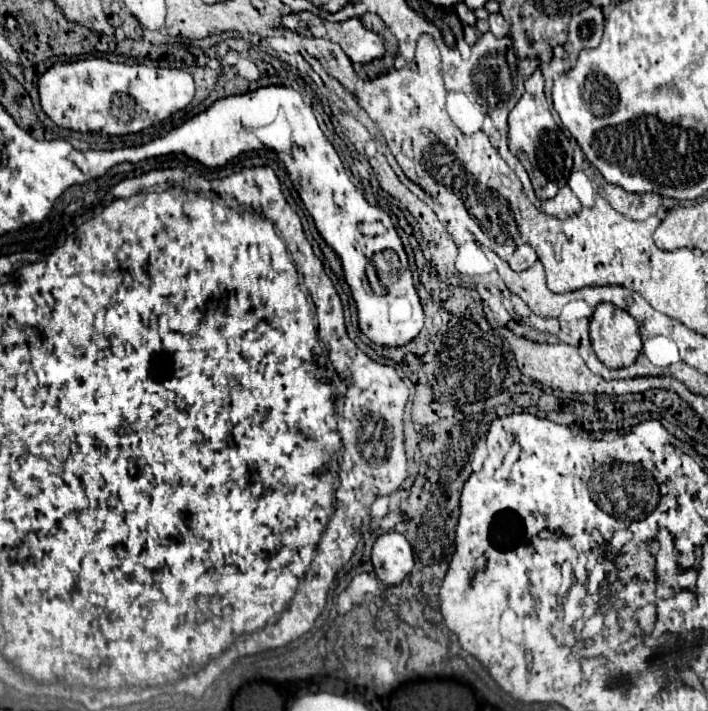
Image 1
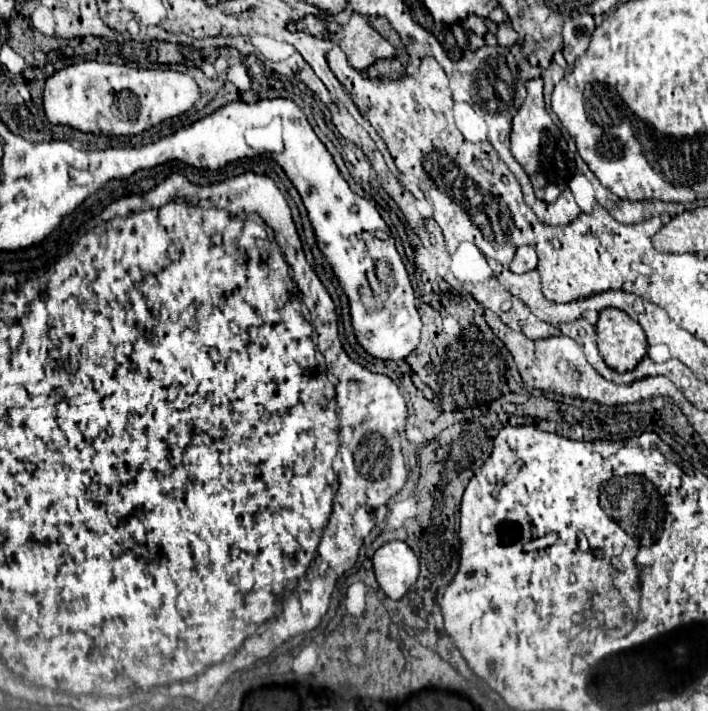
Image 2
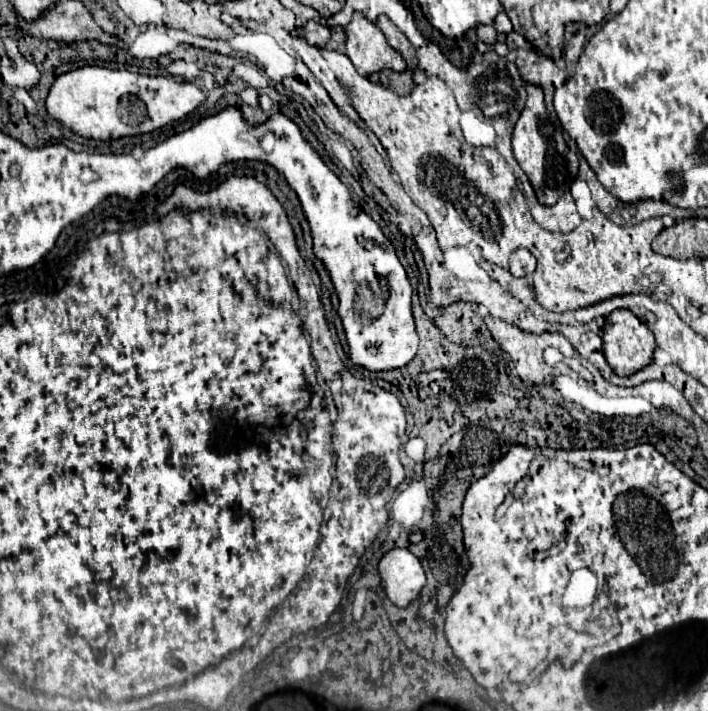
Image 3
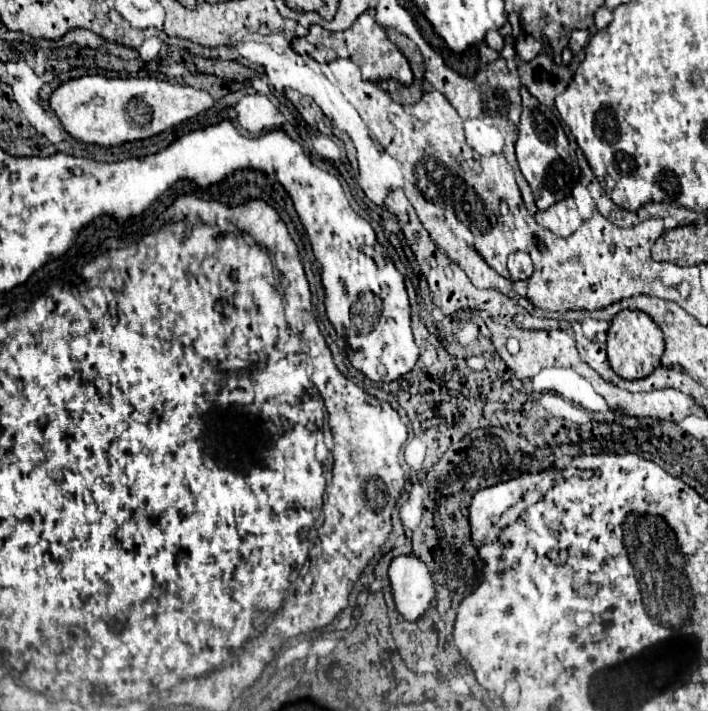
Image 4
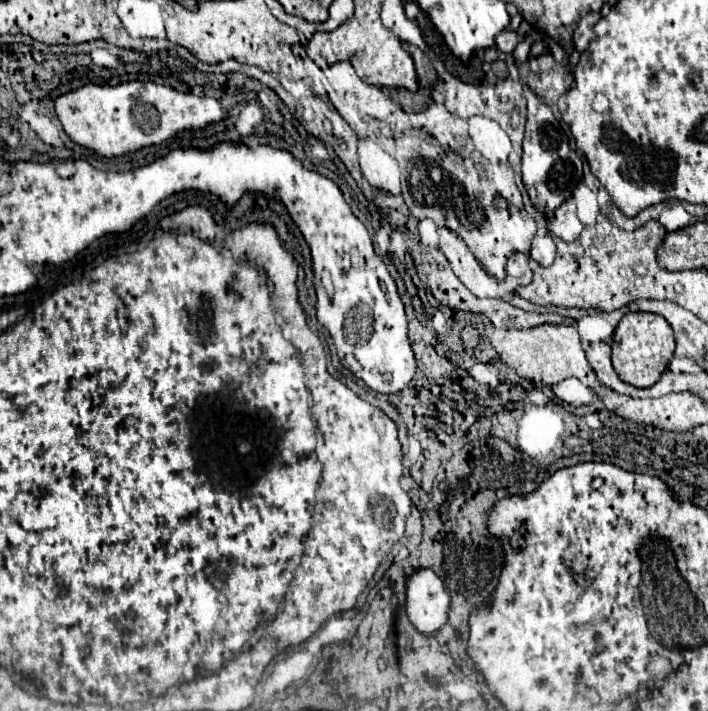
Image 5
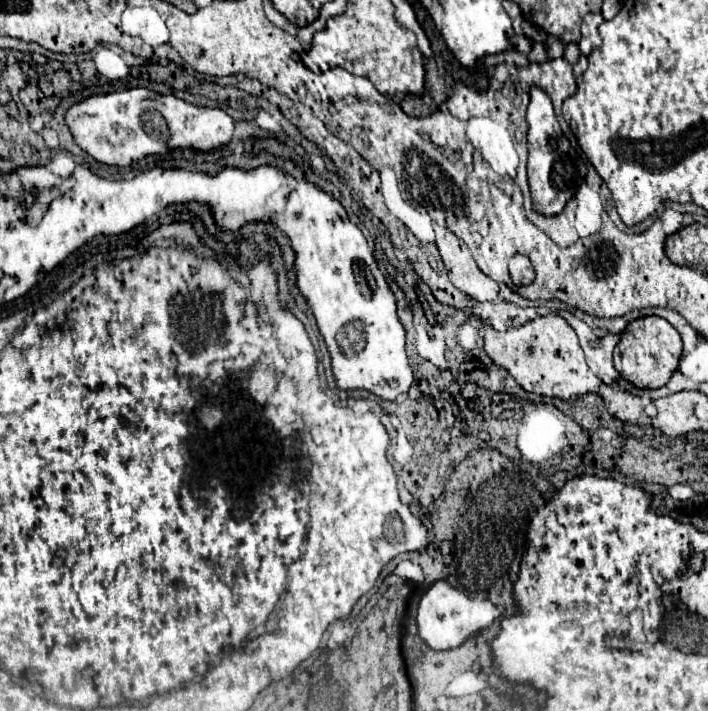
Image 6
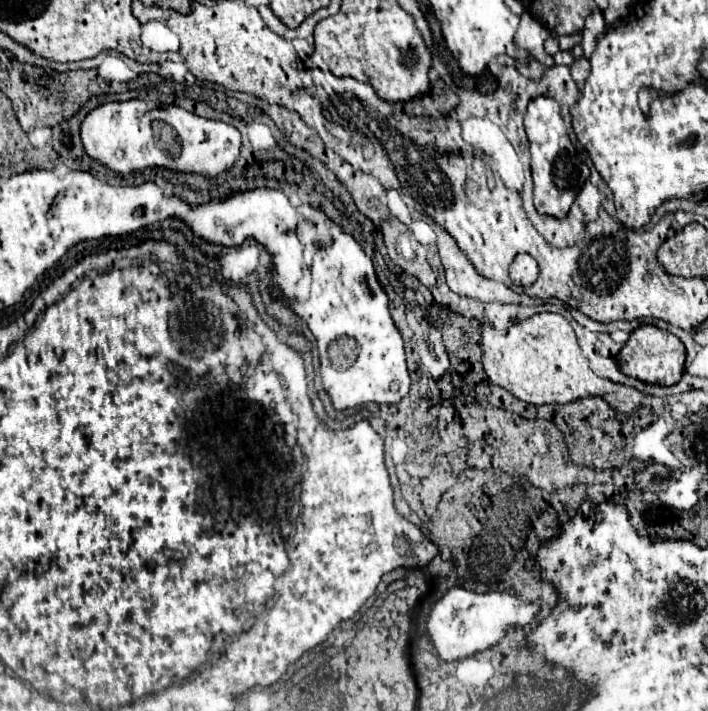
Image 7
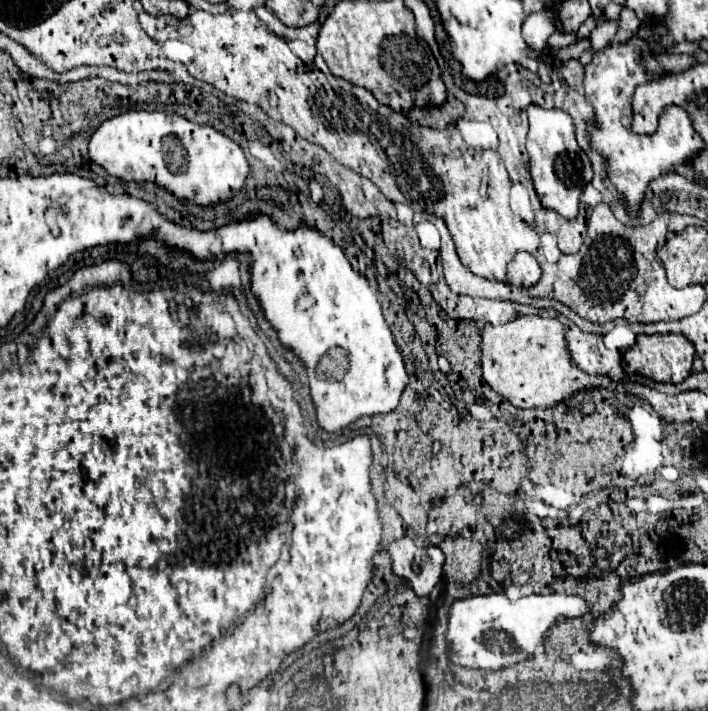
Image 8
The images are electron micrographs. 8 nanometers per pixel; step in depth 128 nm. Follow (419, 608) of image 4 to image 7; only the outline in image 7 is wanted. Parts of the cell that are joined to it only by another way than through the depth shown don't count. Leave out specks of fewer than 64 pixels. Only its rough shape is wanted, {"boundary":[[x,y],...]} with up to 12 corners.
{"boundary":[[450,588],[428,634],[456,662],[528,626],[542,600]]}

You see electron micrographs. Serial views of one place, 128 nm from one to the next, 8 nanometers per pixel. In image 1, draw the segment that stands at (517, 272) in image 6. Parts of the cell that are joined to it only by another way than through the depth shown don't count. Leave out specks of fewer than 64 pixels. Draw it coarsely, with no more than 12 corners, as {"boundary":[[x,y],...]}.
{"boundary":[[528,244],[508,260],[514,272],[528,270],[538,258]]}

